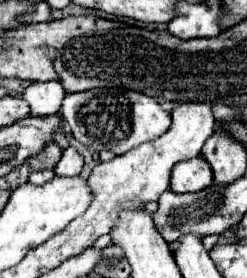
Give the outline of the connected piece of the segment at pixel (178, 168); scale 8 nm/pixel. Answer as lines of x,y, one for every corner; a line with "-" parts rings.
193,158
187,162
175,164
171,172
171,190
175,194
185,194
185,192
199,192
207,186
213,184
213,174
211,168
207,166
207,160

